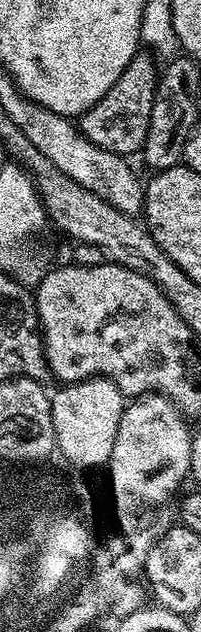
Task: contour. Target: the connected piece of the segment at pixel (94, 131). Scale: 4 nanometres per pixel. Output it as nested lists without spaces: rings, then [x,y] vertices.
[[[148,52],[136,53],[131,63],[127,63],[123,75],[115,79],[111,91],[107,91],[107,95],[103,95],[103,99],[99,99],[95,107],[81,114],[79,130],[87,140],[96,147],[124,155],[132,155],[133,152],[136,154],[142,148],[147,139],[148,124],[151,122],[151,109],[154,106],[159,78],[159,65],[157,67],[156,63],[158,64]]]

